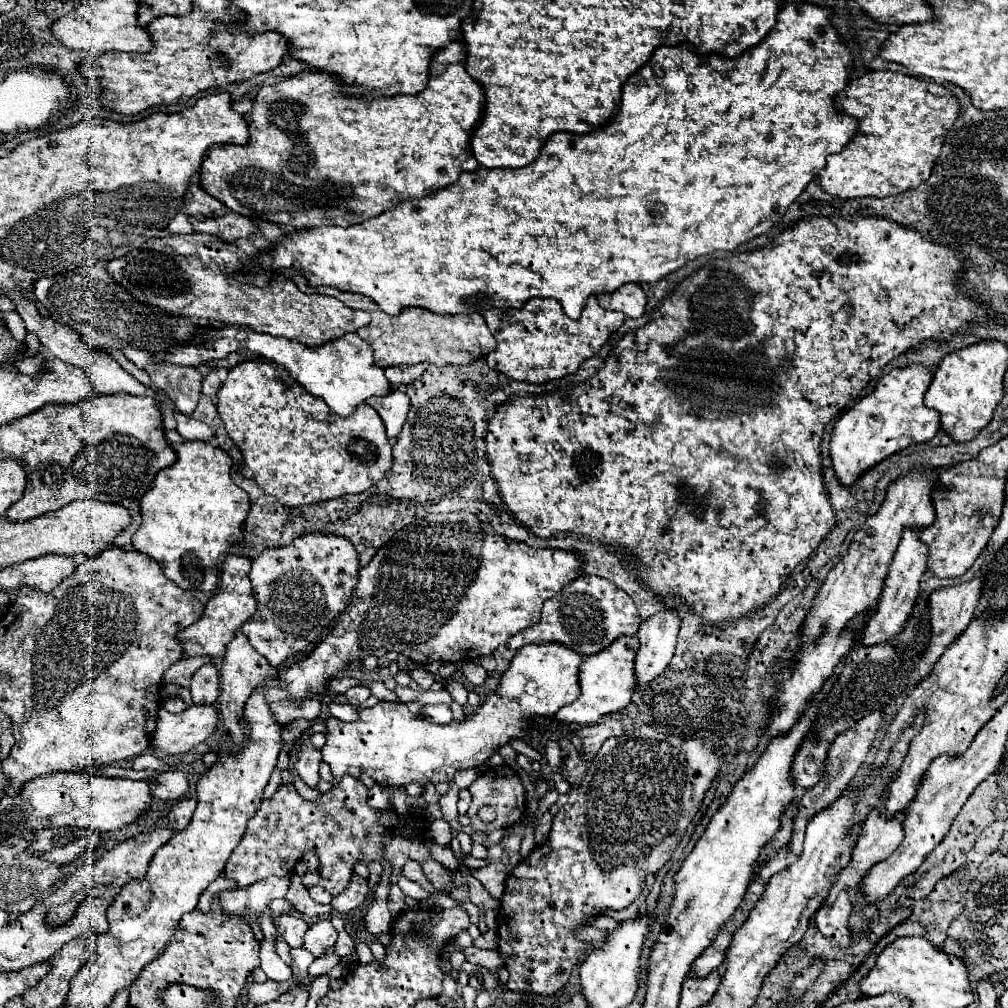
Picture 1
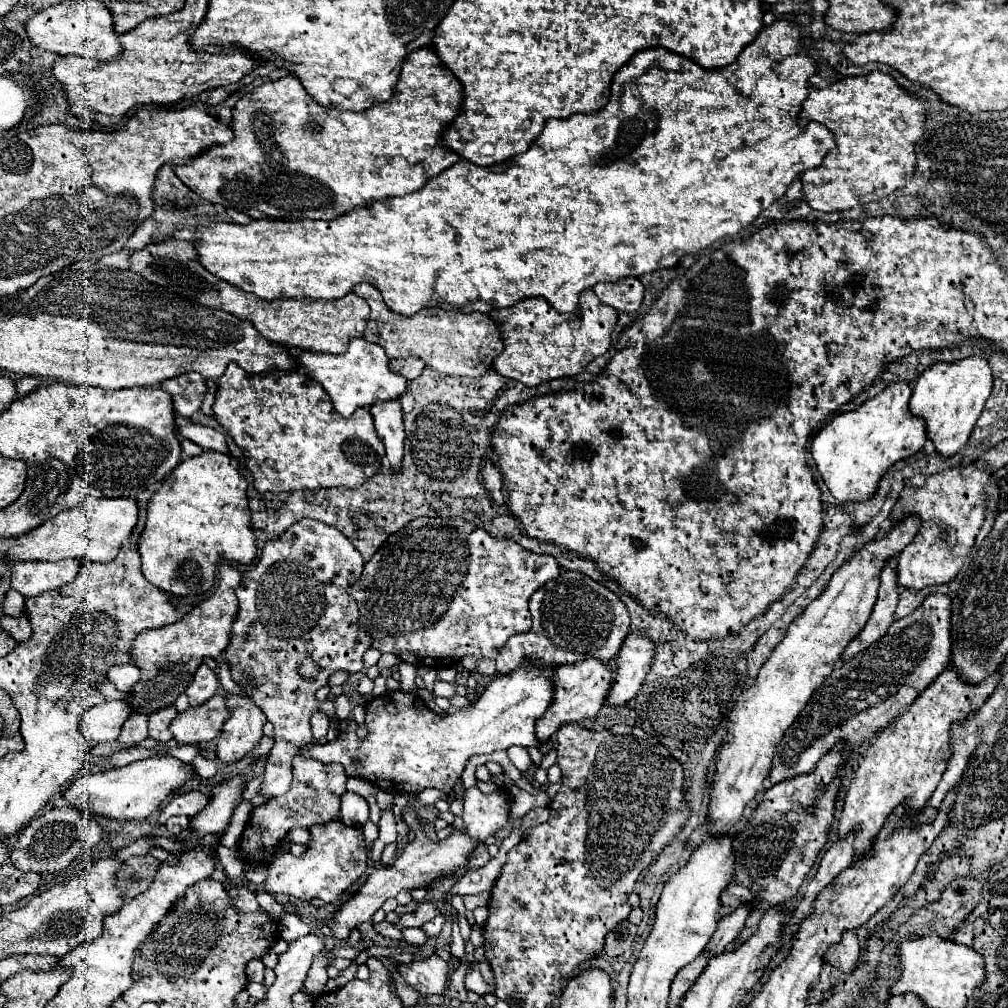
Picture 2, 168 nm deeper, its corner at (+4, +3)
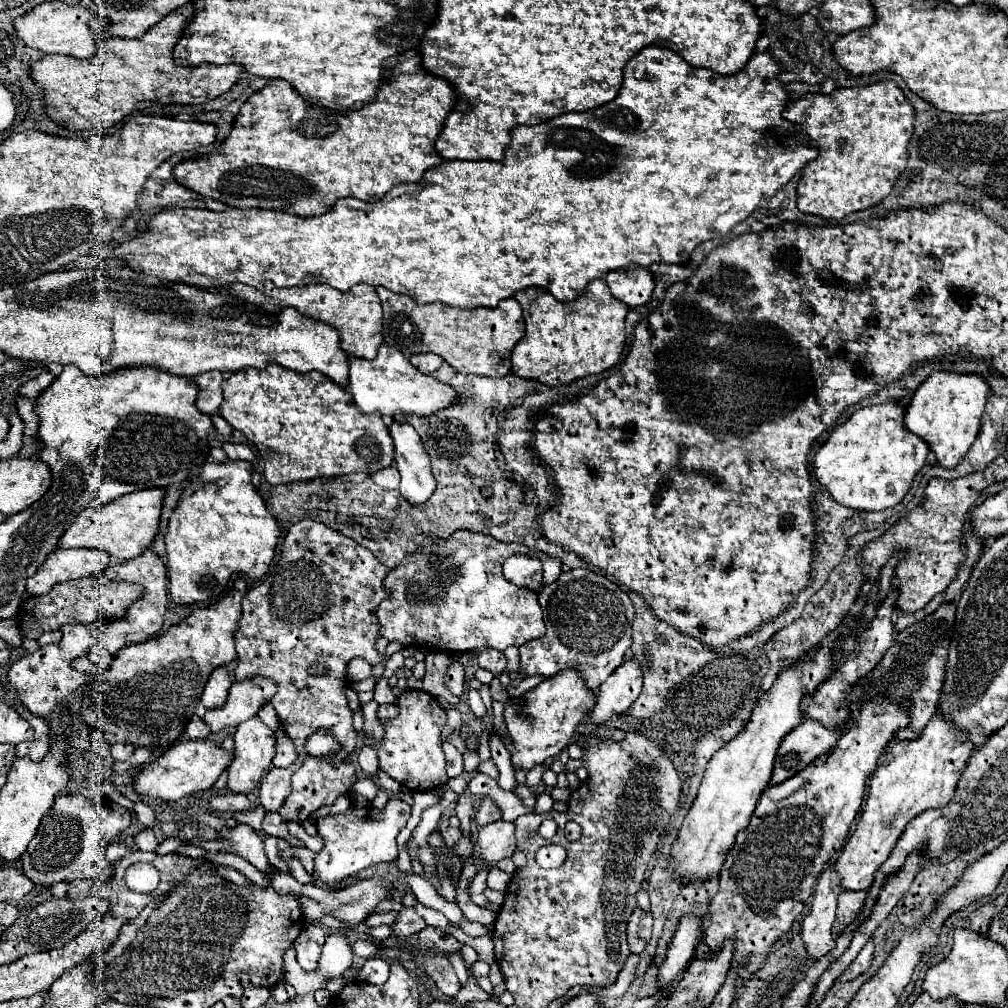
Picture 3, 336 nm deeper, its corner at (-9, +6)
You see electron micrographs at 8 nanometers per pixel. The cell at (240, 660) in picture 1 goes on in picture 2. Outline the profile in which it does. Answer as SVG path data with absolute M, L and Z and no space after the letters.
M244 687L242 695L226 695L226 703L232 715L224 723L224 729L218 737L216 753L224 765L230 765L258 747L260 739L264 737L262 725L266 723L266 717L244 691Z

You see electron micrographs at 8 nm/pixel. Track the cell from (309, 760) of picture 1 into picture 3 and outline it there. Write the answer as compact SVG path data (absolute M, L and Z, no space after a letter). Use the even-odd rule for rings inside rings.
M299 520L287 530L281 558L271 568L275 570L269 570L261 584L249 588L243 598L243 616L235 634L235 680L243 682L253 676L263 676L273 678L277 684L277 694L271 698L271 704L297 748L295 764L289 768L269 768L259 788L263 808L277 812L291 794L293 772L299 770L307 756L303 750L305 740L317 728L329 728L331 736L343 746L337 756L327 756L333 762L347 758L357 746L359 734L353 728L353 712L343 694L347 686L345 670L353 658L365 658L371 666L383 661L375 648L379 638L375 610L387 598L383 588L387 568L371 550L315 520ZM311 662L331 662L331 674L319 678L309 676L307 668Z

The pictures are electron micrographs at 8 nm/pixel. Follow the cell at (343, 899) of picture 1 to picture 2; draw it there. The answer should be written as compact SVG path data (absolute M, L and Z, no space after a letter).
M330 821L328 825L314 825L310 829L310 847L300 857L280 855L268 865L268 879L258 887L258 891L266 893L284 893L304 901L322 899L324 903L334 903L340 895L366 871L368 851L362 827L350 827L342 821Z

